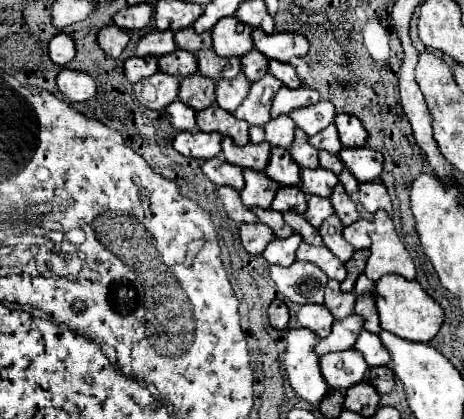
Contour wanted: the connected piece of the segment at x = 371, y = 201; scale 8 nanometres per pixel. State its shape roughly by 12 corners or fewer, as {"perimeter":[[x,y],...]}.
{"perimeter":[[360,183],[360,205],[392,215],[392,201],[382,183]]}

